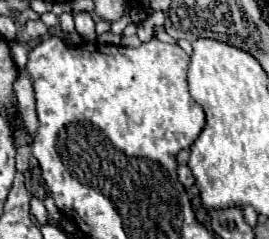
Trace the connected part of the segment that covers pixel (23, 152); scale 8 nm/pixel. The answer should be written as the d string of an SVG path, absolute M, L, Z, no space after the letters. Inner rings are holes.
M32 143L18 147L18 155L16 155L16 169L18 169L18 171L26 171L26 169L28 169L30 155L32 155Z

